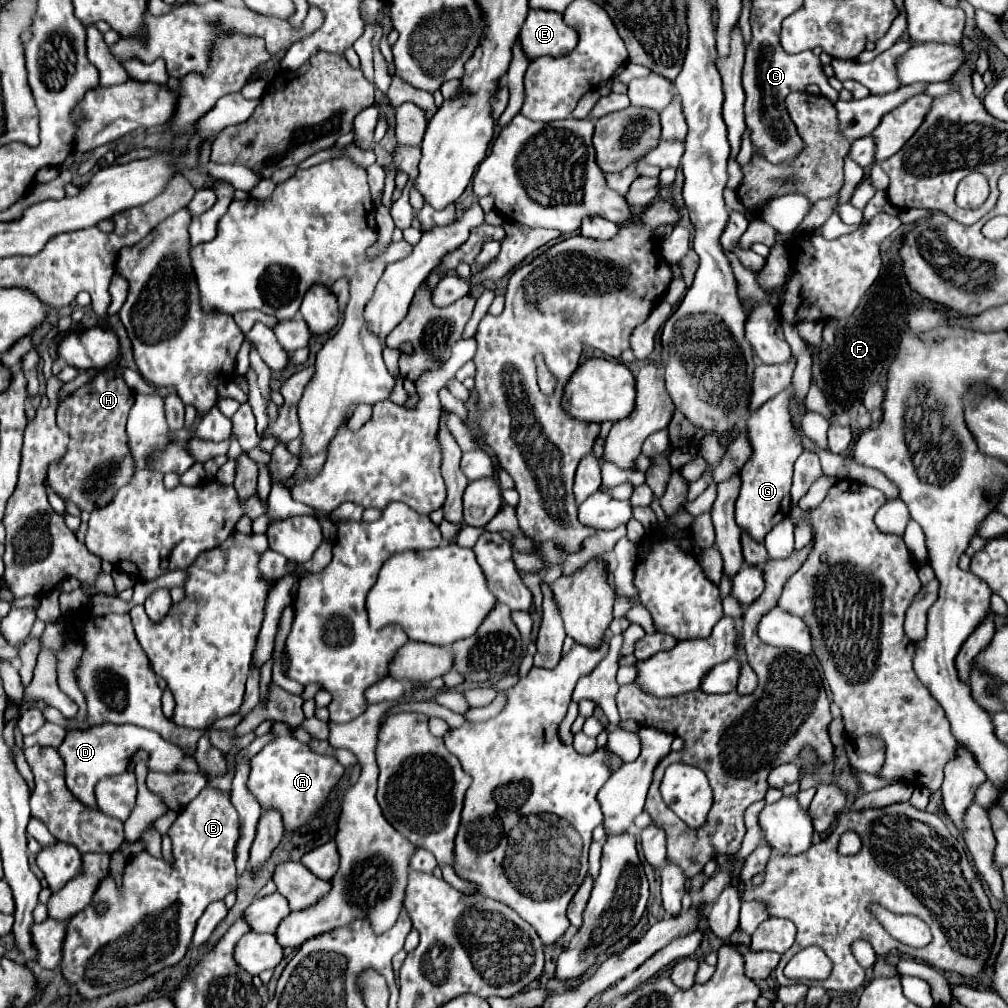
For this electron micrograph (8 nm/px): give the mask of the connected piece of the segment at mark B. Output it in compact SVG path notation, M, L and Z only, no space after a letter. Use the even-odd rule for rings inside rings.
M205 785L203 791L185 809L179 811L169 829L169 837L173 839L173 865L151 857L147 851L135 855L125 865L123 887L117 887L113 881L103 879L93 895L91 905L71 917L69 933L65 937L61 971L69 983L77 985L83 997L95 999L107 995L179 963L189 949L195 925L207 905L223 899L229 891L237 889L235 847L239 841L239 817L227 791ZM101 903L107 905L103 913L97 911L97 905Z

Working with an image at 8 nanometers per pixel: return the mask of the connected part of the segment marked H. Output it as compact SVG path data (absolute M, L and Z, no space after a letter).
M121 367L99 373L91 383L79 387L57 407L57 425L77 439L65 459L49 469L49 487L63 499L75 503L81 511L95 511L111 503L113 495L135 475L135 463L127 445L125 423L133 407L133 391L121 377Z

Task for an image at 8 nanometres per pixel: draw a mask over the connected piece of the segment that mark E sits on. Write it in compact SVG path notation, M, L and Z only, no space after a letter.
M531 9L521 33L521 49L529 61L539 57L563 57L577 45L577 33L565 25L561 13Z

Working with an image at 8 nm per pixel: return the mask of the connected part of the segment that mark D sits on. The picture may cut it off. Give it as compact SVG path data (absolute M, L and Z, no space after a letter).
M97 725L91 729L77 729L77 731L67 731L63 743L57 747L61 759L65 761L65 781L67 789L89 809L95 807L95 797L93 797L93 787L101 777L107 775L117 775L123 773L129 765L129 759L137 753L137 749L145 749L151 757L147 761L150 771L173 773L173 771L197 771L197 763L191 757L185 757L181 749L177 749L173 743L167 743L161 739L159 733L153 733L151 729L143 729L137 725Z

